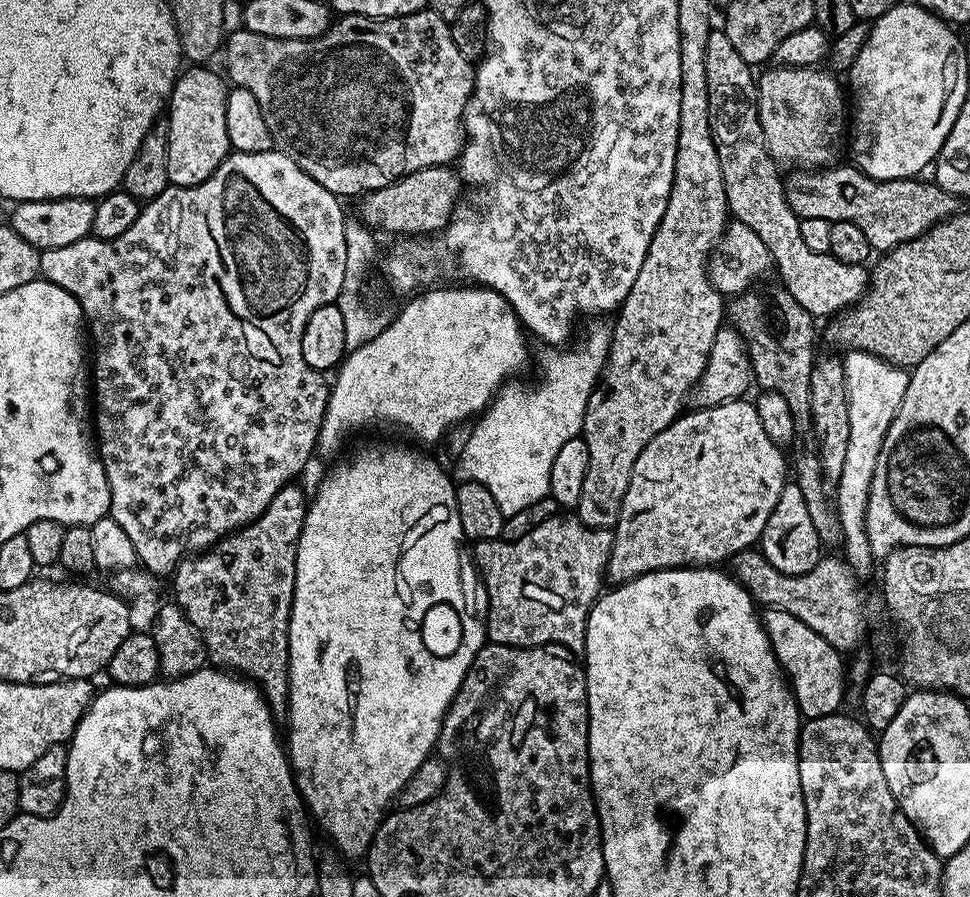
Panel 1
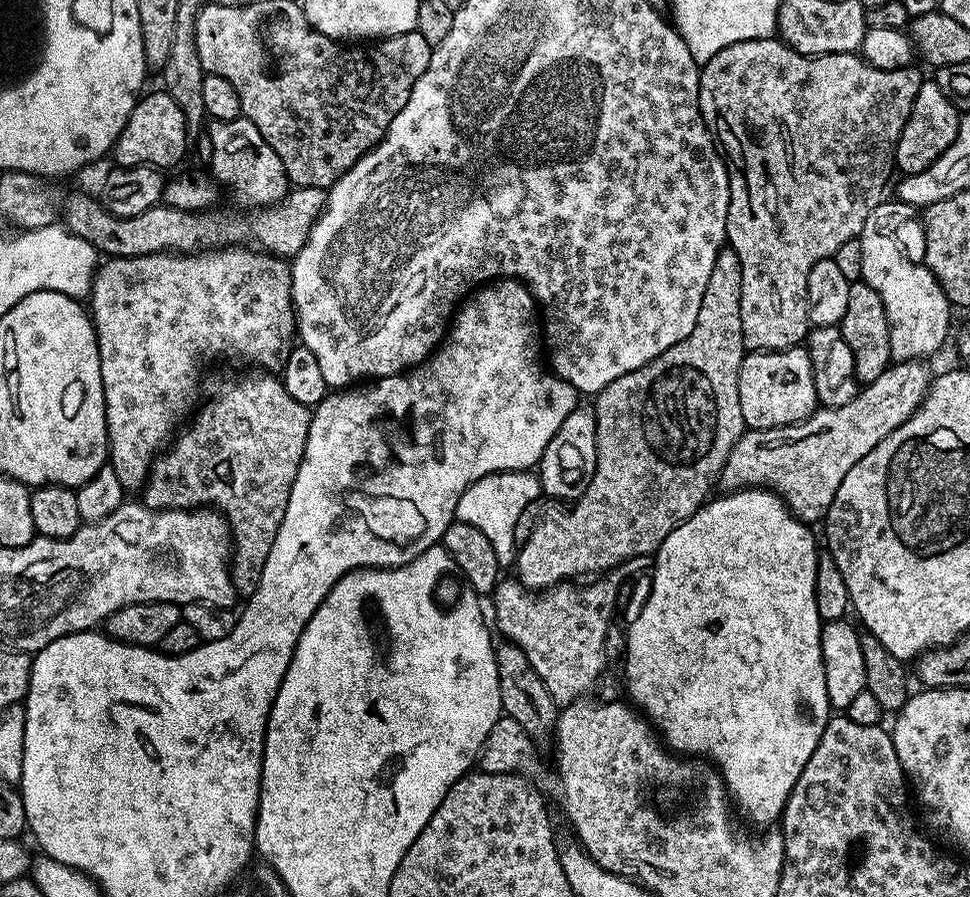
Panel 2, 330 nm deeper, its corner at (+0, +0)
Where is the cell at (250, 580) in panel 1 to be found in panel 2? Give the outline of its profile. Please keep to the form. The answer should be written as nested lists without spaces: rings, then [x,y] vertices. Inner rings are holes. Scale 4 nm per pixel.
[[[267,370],[248,371],[252,372],[244,372],[241,376],[222,381],[213,390],[212,397],[208,401],[205,399],[195,409],[194,415],[183,425],[179,435],[152,463],[148,480],[142,489],[142,502],[147,508],[195,510],[209,507],[227,520],[232,585],[244,598],[258,590],[262,566],[266,566],[270,546],[274,546],[274,534],[278,534],[278,526],[282,526],[286,502],[290,502],[290,490],[294,486],[294,478],[298,478],[298,466],[306,450],[306,438],[310,434],[313,414],[309,405],[290,398],[283,379]]]

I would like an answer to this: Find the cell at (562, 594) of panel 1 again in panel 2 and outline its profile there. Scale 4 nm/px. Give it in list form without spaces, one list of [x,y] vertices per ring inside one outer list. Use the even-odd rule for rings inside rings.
[[[631,563],[619,564],[618,567],[611,569],[611,571],[609,571],[607,574],[601,575],[599,578],[593,579],[591,582],[588,582],[588,583],[593,582],[593,584],[588,584],[585,586],[585,588],[579,588],[578,586],[579,583],[576,583],[576,582],[565,582],[563,584],[557,584],[555,588],[546,588],[543,590],[529,590],[525,588],[523,584],[520,583],[519,579],[511,578],[512,580],[508,580],[508,578],[504,578],[504,579],[501,579],[500,583],[496,585],[496,591],[491,593],[490,601],[492,600],[492,608],[494,611],[496,611],[496,624],[498,627],[500,627],[501,634],[504,635],[501,637],[503,637],[503,639],[507,641],[507,643],[518,645],[518,647],[522,650],[522,654],[526,654],[526,658],[530,658],[530,666],[534,666],[534,670],[538,670],[538,678],[542,678],[542,682],[546,686],[546,690],[550,690],[550,698],[553,700],[554,703],[557,704],[557,706],[567,706],[570,704],[575,704],[577,700],[587,697],[589,695],[587,692],[590,691],[591,688],[595,686],[596,679],[599,678],[600,671],[602,671],[604,668],[604,643],[606,643],[608,640],[608,623],[611,622],[612,611],[614,611],[616,608],[616,595],[618,595],[620,592],[620,583],[623,582],[624,576],[628,576],[631,574],[632,567],[633,565]]]

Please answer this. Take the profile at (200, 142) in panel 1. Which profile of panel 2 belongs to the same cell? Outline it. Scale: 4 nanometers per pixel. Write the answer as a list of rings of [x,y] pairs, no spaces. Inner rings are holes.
[[[157,90],[137,99],[122,134],[116,139],[114,157],[116,156],[115,163],[121,168],[147,164],[153,168],[168,170],[171,164],[176,164],[183,158],[187,148],[189,151],[190,133],[182,110],[178,110],[178,102],[174,102],[168,92]]]

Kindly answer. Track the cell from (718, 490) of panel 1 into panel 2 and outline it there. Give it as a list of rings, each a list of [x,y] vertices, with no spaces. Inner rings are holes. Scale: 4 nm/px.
[[[923,359],[901,360],[893,363],[881,376],[874,378],[874,382],[863,385],[857,391],[855,398],[850,402],[846,402],[846,406],[838,406],[837,408],[817,407],[811,416],[808,416],[805,420],[799,420],[797,424],[787,424],[781,428],[748,428],[738,438],[738,442],[730,450],[730,454],[726,458],[724,468],[718,477],[719,487],[724,487],[721,488],[724,490],[739,490],[742,488],[758,488],[763,486],[767,491],[775,492],[787,504],[789,510],[796,515],[798,520],[805,522],[813,522],[812,520],[816,520],[816,522],[823,521],[834,502],[834,494],[838,494],[838,486],[842,486],[842,478],[846,478],[846,474],[850,474],[850,466],[854,466],[862,458],[866,458],[866,454],[870,454],[870,450],[874,450],[874,446],[878,446],[878,442],[882,442],[882,438],[886,438],[895,428],[902,426],[902,422],[909,420],[916,412],[916,409],[920,407],[920,403],[924,400],[924,397],[928,395],[928,390],[934,376],[933,373],[928,373],[928,368],[924,364],[927,363]]]

